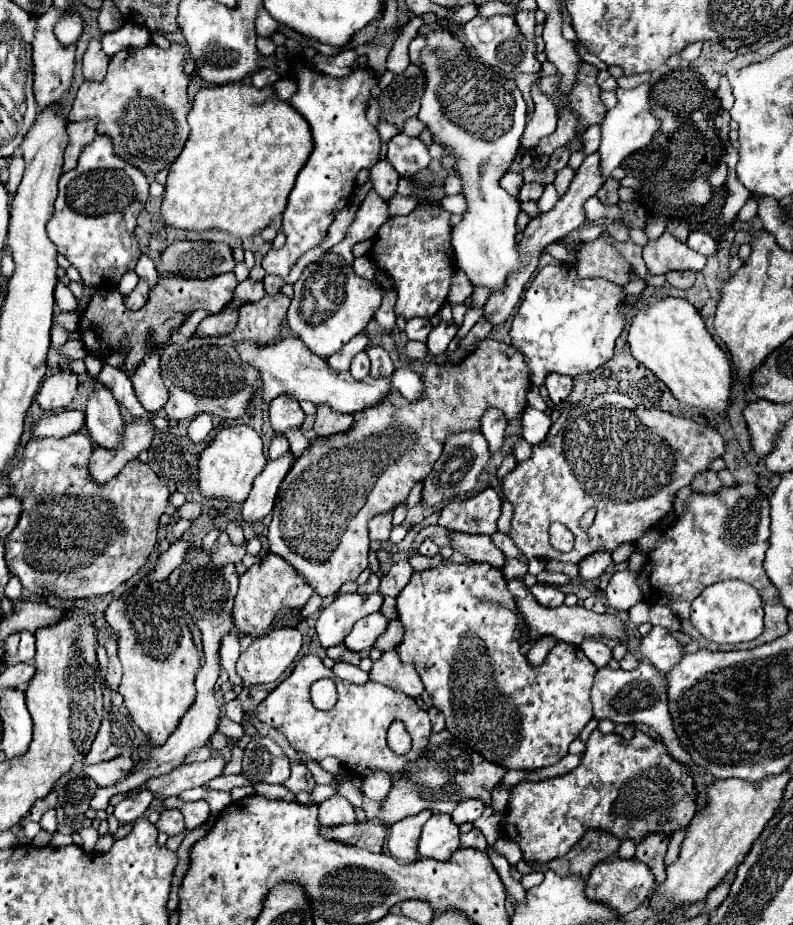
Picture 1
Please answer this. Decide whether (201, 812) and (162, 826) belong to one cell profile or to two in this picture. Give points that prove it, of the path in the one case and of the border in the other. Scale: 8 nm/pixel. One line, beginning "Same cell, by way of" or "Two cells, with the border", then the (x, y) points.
Two cells, with the border (167, 808), (179, 809), (180, 811), (182, 811), (182, 813), (184, 813), (186, 829)

